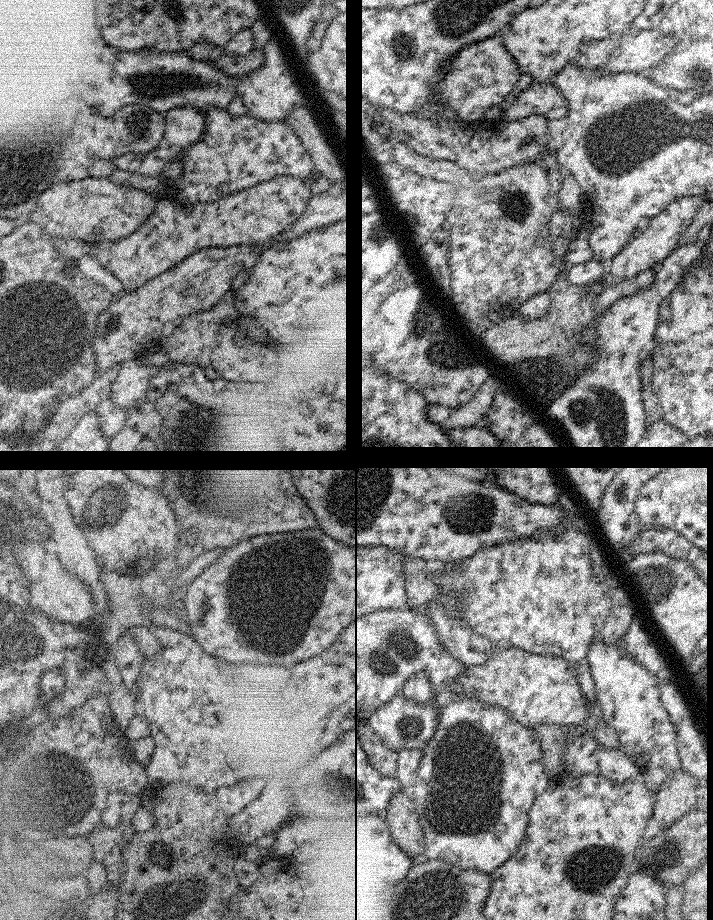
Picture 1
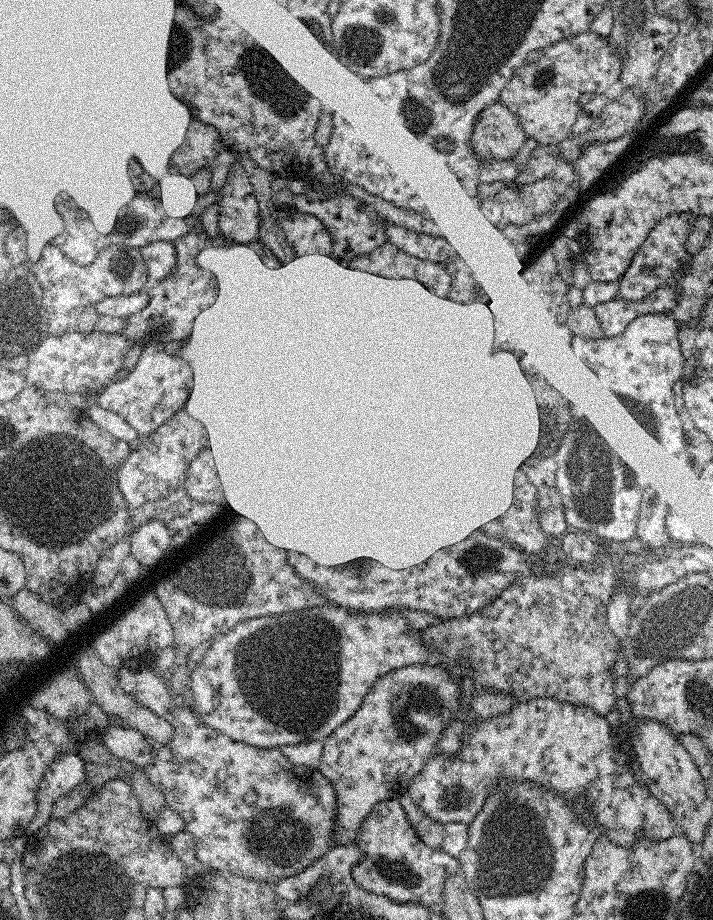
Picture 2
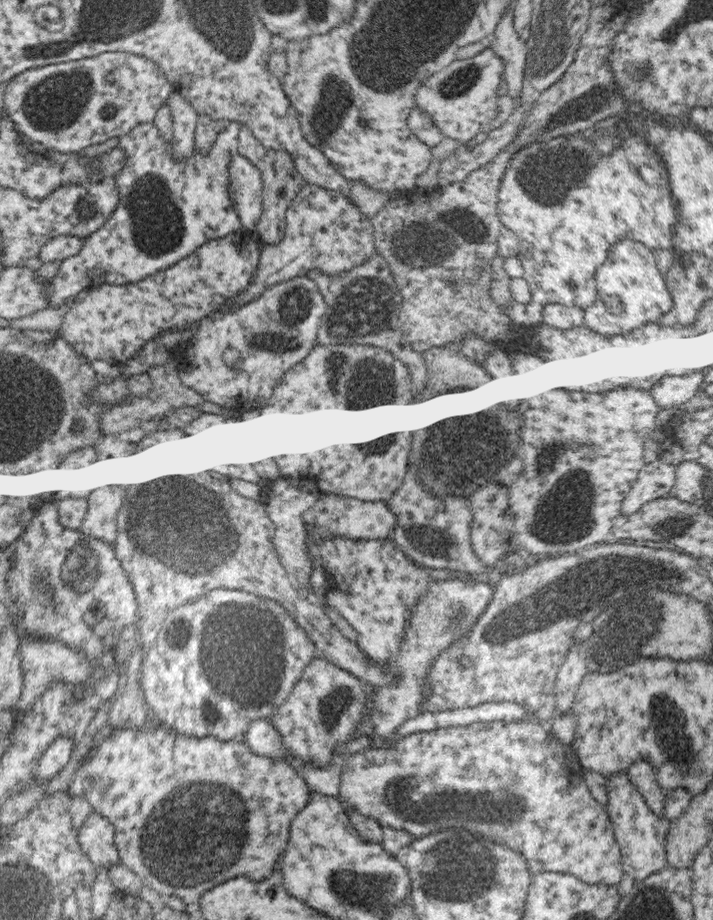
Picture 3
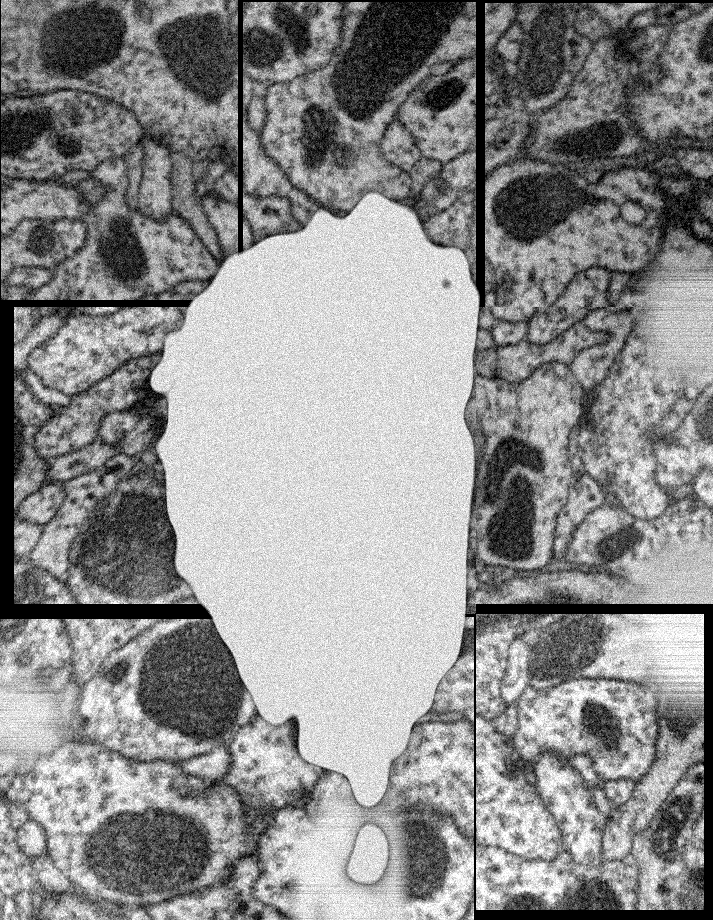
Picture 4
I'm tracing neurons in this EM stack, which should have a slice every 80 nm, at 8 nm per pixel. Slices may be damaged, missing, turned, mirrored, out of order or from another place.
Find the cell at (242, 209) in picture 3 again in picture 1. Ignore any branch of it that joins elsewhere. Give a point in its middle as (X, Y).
(109, 79)

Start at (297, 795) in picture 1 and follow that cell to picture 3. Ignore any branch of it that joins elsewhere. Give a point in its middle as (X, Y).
(329, 868)

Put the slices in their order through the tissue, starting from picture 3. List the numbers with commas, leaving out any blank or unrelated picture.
3, 4, 2, 1

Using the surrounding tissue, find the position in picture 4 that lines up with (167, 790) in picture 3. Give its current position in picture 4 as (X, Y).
(111, 804)

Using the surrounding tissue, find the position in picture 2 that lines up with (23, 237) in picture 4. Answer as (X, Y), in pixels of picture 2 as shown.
(107, 264)

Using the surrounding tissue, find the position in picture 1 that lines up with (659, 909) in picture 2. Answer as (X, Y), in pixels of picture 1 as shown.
(604, 863)

